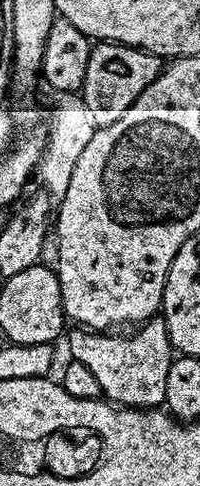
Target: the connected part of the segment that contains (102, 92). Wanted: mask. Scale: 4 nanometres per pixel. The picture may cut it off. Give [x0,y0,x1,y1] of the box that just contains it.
[80,41,163,127]

